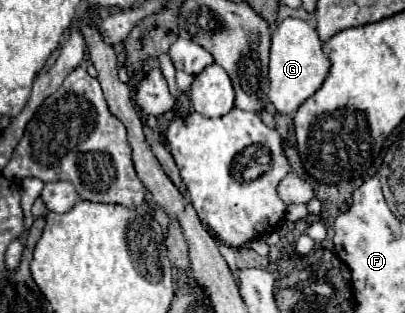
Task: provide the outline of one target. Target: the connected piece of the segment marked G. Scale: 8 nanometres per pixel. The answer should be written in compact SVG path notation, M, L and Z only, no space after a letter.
M286 17L272 35L270 47L270 93L268 99L278 113L294 113L314 95L330 73L330 59L322 51L322 41L314 27L296 17Z

